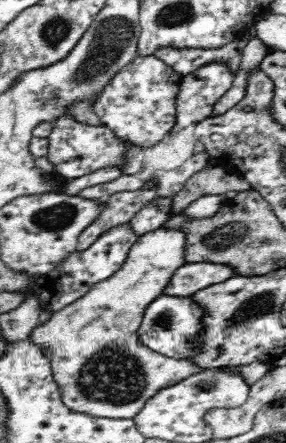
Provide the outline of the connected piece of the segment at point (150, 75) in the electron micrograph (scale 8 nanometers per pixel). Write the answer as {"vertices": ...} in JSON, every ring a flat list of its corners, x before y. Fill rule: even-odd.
{"vertices":[[137,55,130,64,118,70,118,74,114,74,110,84,104,86,103,92,93,103,93,110,102,124,106,125,122,142,137,144,147,150,156,146,176,124,176,98,182,79,178,72,156,58,156,55]]}

